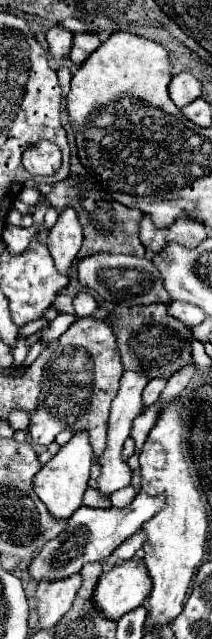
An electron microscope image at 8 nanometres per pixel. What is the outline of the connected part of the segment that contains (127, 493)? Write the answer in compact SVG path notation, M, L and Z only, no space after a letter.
M128 486L128 488L122 488L122 490L114 492L114 496L110 496L110 500L112 500L112 504L116 508L124 508L124 506L128 506L134 500L134 496L136 496L134 486Z

